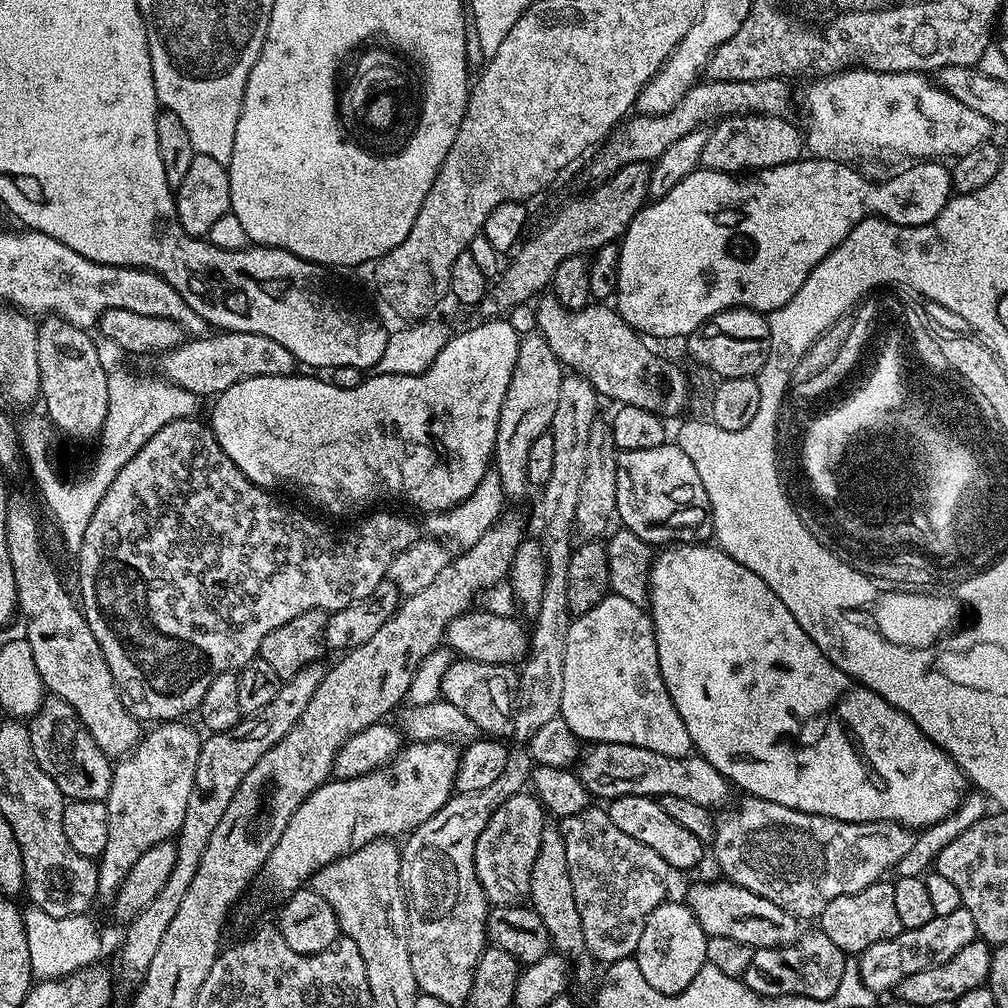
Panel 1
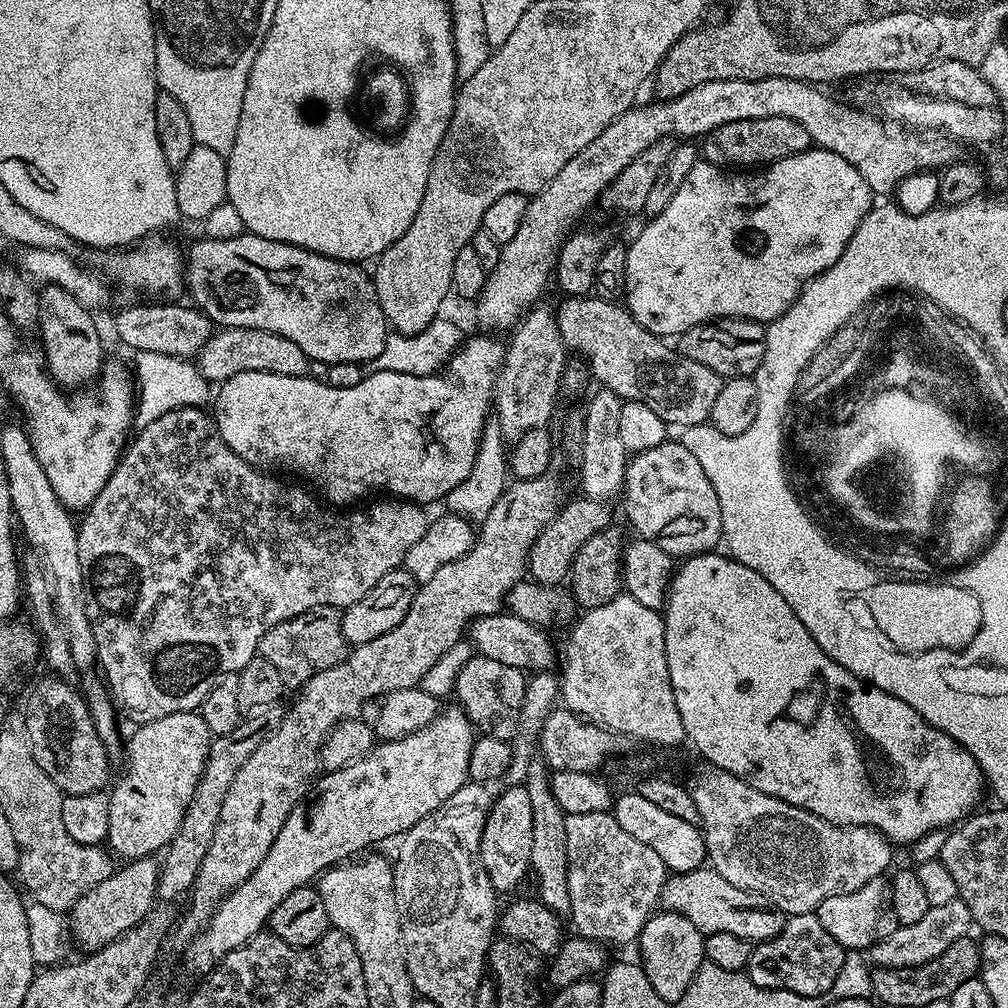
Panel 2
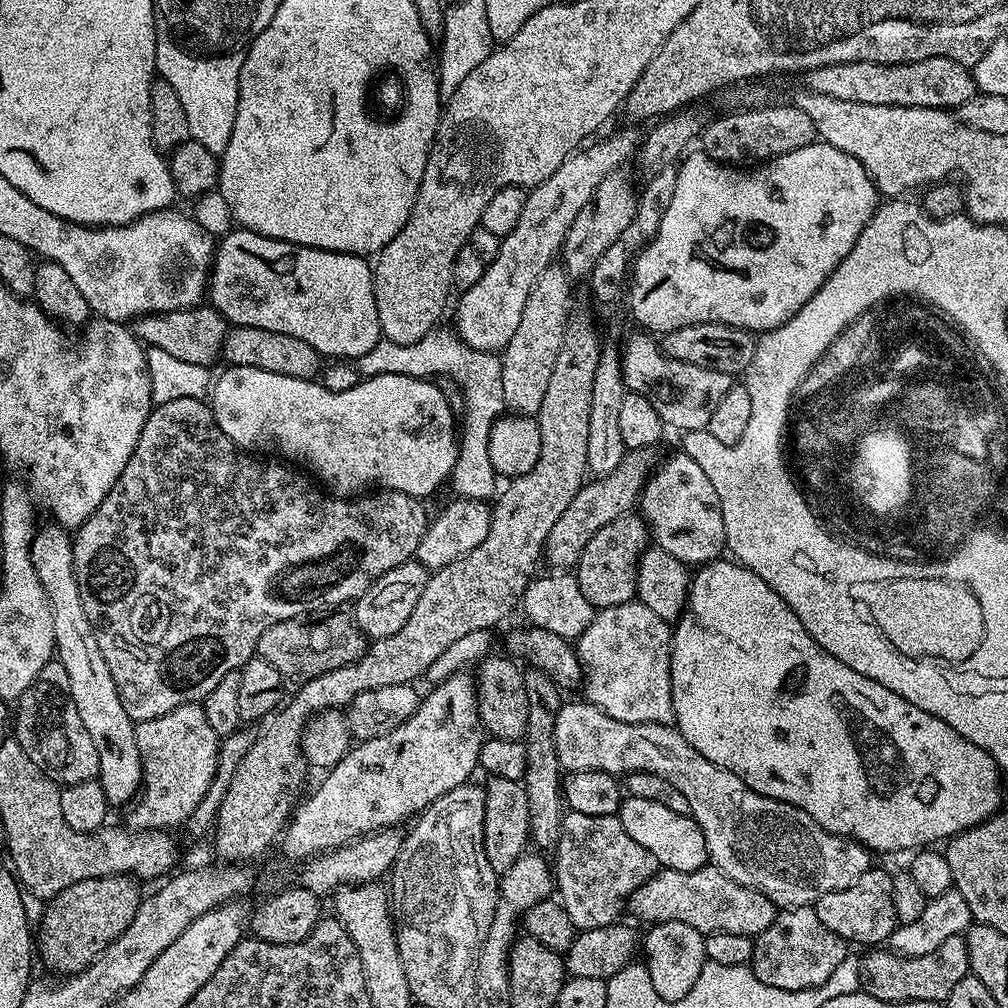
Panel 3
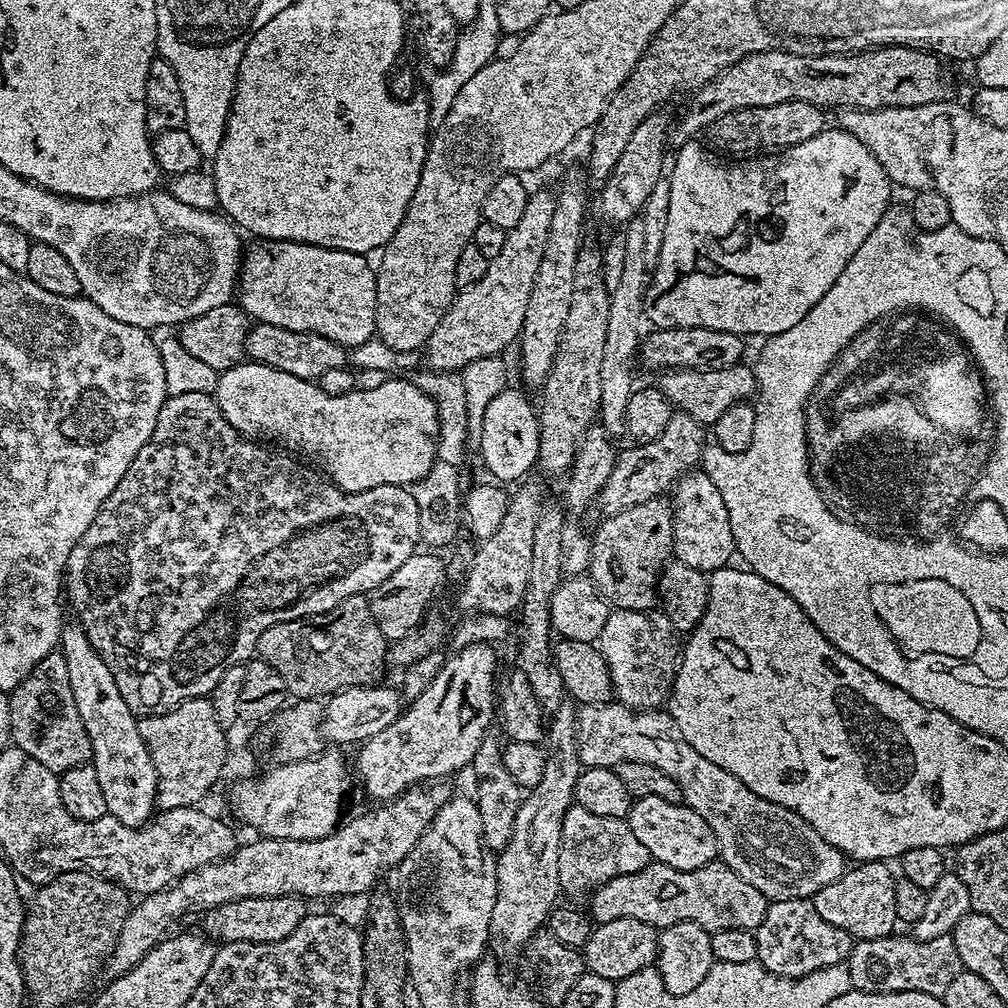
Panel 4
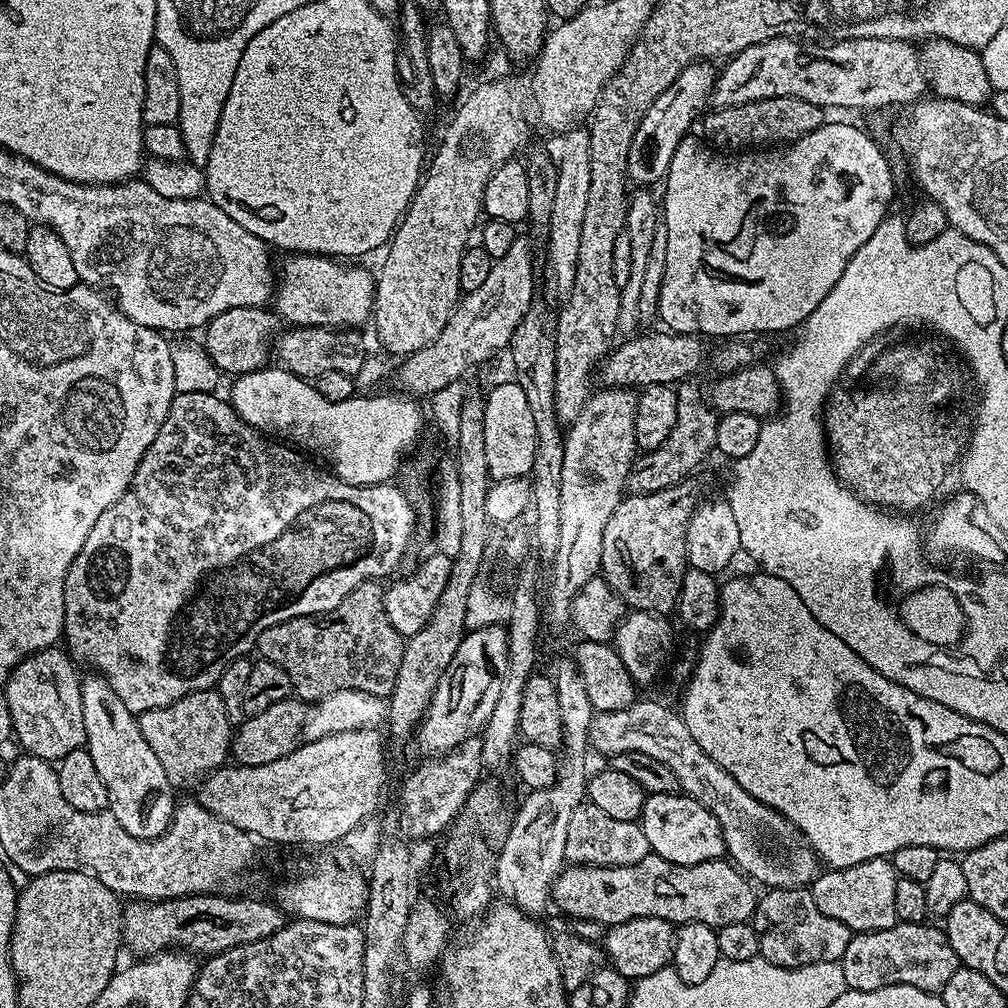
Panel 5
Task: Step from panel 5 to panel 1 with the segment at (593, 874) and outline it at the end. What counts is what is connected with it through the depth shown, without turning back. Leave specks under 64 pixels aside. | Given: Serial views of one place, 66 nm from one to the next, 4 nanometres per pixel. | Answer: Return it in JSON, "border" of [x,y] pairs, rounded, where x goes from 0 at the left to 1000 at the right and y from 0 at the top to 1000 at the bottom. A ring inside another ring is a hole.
{"border":[[[721,871],[713,872],[688,878],[681,890],[683,902],[688,911],[692,911],[702,930],[728,931],[732,935],[740,935],[740,938],[748,942],[775,940],[789,935],[796,924],[795,918],[790,918],[793,917],[791,910],[776,903],[776,899],[768,899],[768,895],[764,895],[764,891],[756,891],[756,887],[748,887]]]}

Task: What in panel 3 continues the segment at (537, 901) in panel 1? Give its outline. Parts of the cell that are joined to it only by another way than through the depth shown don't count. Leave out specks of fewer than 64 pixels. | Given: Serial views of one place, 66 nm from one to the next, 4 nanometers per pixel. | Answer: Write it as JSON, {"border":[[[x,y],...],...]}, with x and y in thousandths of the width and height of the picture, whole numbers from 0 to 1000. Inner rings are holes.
{"border":[[[528,661],[520,667],[520,684],[524,693],[524,725],[522,741],[524,743],[524,759],[518,775],[522,790],[525,792],[525,823],[527,834],[535,842],[551,842],[558,827],[558,815],[562,799],[558,789],[558,763],[554,756],[554,748],[550,744],[550,712],[558,697],[557,684],[538,666]]]}

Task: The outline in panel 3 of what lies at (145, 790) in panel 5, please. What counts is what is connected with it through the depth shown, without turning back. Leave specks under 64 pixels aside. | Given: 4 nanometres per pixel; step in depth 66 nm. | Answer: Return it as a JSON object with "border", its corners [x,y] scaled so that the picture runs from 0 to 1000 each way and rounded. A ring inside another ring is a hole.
{"border":[[[59,522],[44,524],[35,529],[32,536],[32,560],[36,565],[44,584],[48,586],[48,596],[54,609],[54,637],[56,638],[55,654],[65,661],[65,673],[69,673],[69,687],[71,695],[77,700],[77,708],[93,735],[93,742],[97,744],[97,760],[99,764],[98,775],[101,784],[105,784],[105,792],[108,799],[123,798],[127,800],[136,793],[137,787],[143,777],[143,761],[137,744],[137,732],[135,731],[135,718],[125,708],[125,700],[119,691],[119,686],[115,680],[115,668],[109,665],[101,645],[97,641],[97,633],[93,633],[93,625],[89,613],[85,613],[85,601],[81,601],[81,589],[77,585],[77,573],[73,550],[71,549],[72,533],[64,525]]]}

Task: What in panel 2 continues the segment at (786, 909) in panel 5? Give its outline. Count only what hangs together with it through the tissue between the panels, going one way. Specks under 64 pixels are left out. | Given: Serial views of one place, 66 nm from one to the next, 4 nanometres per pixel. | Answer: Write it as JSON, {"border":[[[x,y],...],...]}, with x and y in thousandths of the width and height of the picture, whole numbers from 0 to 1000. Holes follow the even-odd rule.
{"border":[[[797,905],[791,909],[782,909],[771,929],[755,933],[747,939],[740,967],[752,978],[764,982],[784,982],[788,986],[797,988],[820,989],[827,978],[827,970],[831,970],[831,962],[835,962],[838,943],[836,938],[827,935],[827,930],[820,925],[819,919],[815,919],[809,905]]]}

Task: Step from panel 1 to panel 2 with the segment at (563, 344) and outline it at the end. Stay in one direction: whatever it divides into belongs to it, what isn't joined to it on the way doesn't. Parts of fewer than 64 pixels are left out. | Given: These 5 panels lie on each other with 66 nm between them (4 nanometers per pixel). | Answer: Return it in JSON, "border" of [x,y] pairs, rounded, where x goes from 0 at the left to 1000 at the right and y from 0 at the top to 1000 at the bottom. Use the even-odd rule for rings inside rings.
{"border":[[[587,292],[557,299],[550,309],[560,344],[568,345],[580,357],[586,376],[588,373],[595,385],[604,385],[616,398],[638,399],[672,426],[699,420],[705,414],[718,377],[704,363],[676,353],[670,344],[662,345],[656,334],[633,323],[618,301],[596,298]]]}

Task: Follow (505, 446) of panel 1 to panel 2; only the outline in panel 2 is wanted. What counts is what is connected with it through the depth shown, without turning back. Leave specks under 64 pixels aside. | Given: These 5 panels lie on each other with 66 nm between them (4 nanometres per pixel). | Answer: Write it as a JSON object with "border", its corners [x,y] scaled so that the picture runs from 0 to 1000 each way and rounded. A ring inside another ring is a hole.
{"border":[[[525,305],[519,311],[515,320],[512,321],[510,328],[503,334],[500,362],[497,363],[492,374],[490,417],[496,426],[496,432],[504,438],[516,437],[518,431],[522,431],[526,427],[541,424],[545,420],[543,417],[547,415],[548,408],[552,405],[552,391],[556,391],[558,387],[558,372],[562,364],[560,336],[554,327],[551,309],[547,305],[536,305]]]}

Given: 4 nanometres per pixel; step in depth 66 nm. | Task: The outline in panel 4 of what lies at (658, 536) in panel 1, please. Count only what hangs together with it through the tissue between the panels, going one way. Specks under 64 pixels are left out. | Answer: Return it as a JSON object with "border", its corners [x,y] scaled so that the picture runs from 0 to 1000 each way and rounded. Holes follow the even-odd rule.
{"border":[[[688,466],[680,469],[669,481],[669,507],[667,509],[667,547],[670,555],[676,556],[681,562],[688,562],[688,565],[699,569],[711,567],[714,563],[721,563],[727,559],[726,554],[731,551],[728,529],[724,524],[724,513],[721,510],[720,499],[712,484],[708,482],[701,469],[697,466]]]}

